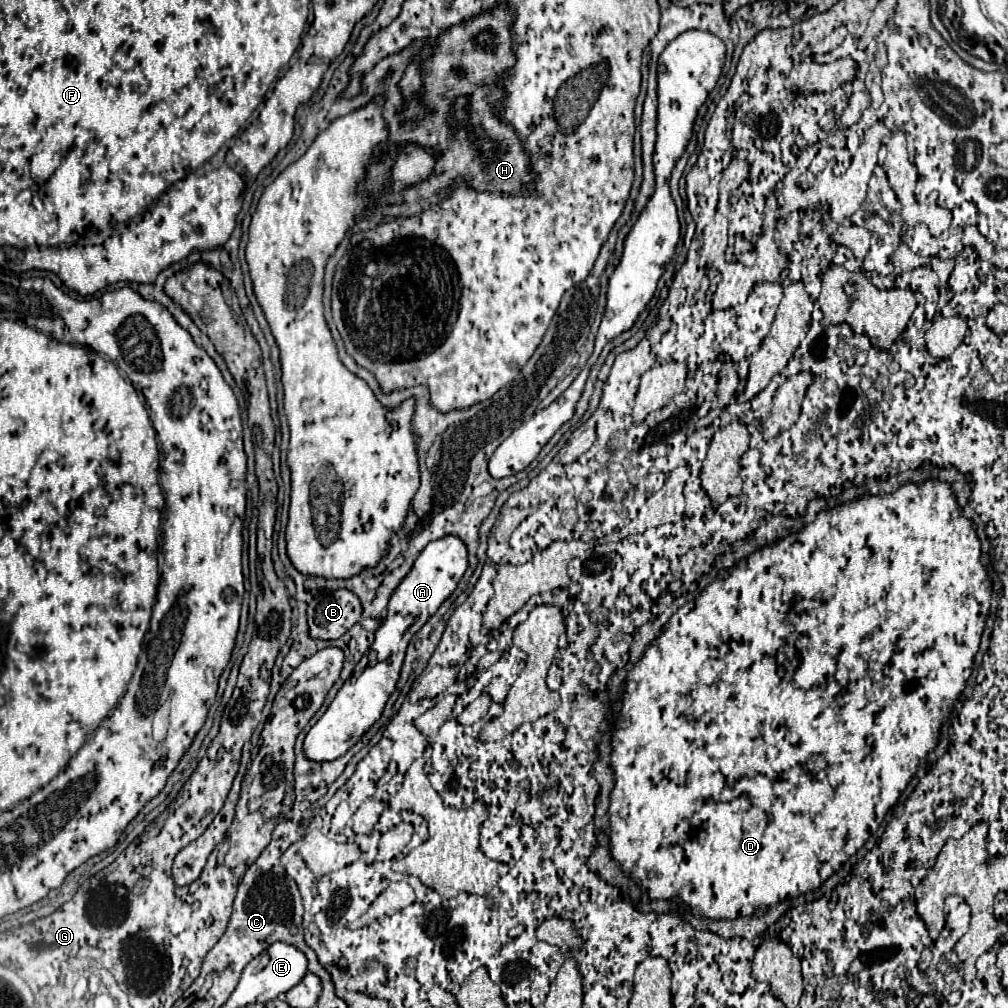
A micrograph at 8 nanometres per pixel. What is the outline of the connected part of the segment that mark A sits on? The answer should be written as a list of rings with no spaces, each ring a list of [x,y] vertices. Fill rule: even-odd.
[[[454,535],[442,537],[424,547],[424,551],[414,561],[410,573],[396,587],[396,593],[392,593],[388,601],[388,615],[376,631],[374,643],[362,655],[352,675],[346,679],[334,701],[328,705],[326,713],[308,731],[304,739],[304,755],[310,761],[324,763],[342,757],[356,741],[360,741],[360,737],[374,725],[374,721],[380,719],[382,709],[396,687],[408,641],[452,595],[466,567],[466,545]]]

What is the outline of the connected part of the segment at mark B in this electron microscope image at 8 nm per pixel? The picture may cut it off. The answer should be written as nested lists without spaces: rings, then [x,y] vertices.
[[[322,591],[308,603],[310,637],[338,639],[360,619],[360,613],[360,599],[352,591]]]

